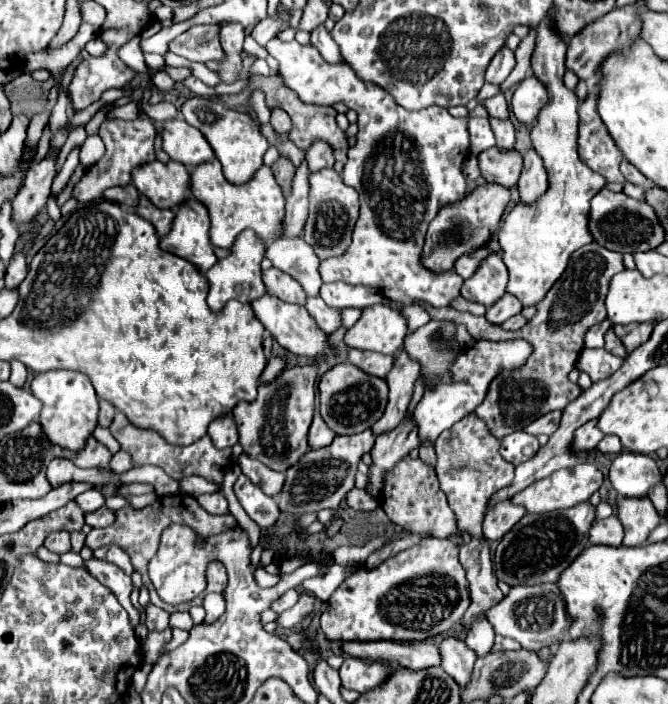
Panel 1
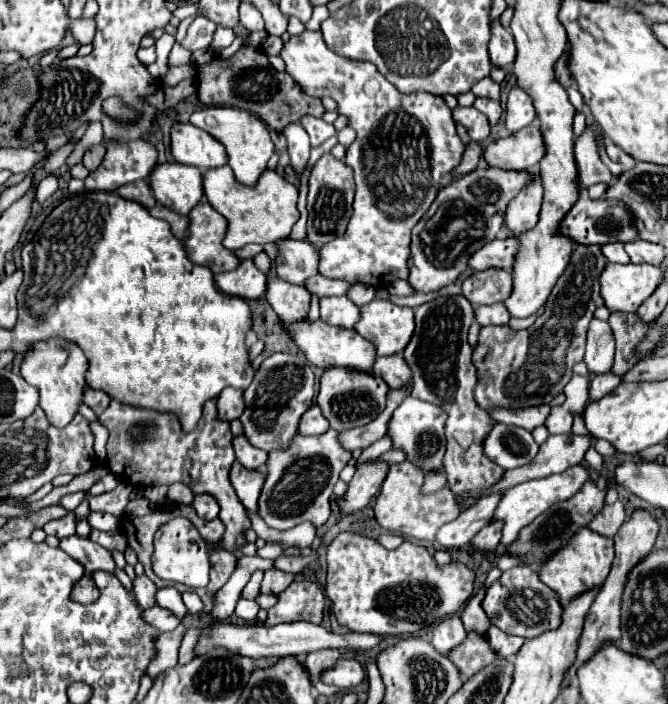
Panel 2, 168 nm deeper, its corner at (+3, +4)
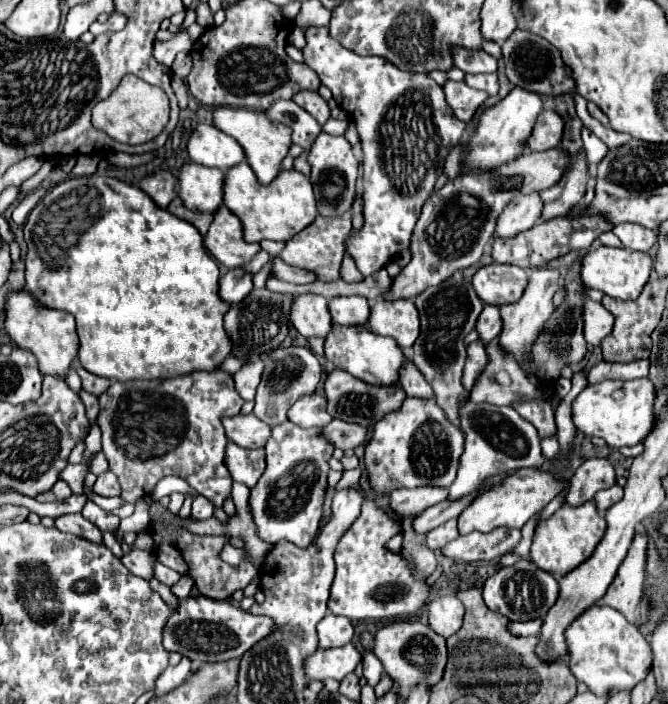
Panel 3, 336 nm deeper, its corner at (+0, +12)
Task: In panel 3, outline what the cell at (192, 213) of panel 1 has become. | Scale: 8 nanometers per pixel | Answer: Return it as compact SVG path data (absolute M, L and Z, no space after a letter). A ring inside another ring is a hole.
M220 204L214 212L210 230L204 236L204 246L226 268L248 264L260 250L258 244L244 242L240 220L224 204Z

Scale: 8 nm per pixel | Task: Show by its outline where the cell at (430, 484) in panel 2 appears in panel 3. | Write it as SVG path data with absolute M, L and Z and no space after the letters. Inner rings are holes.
M436 486L398 488L390 492L390 510L398 516L418 516L418 512L442 502L446 496L448 490Z

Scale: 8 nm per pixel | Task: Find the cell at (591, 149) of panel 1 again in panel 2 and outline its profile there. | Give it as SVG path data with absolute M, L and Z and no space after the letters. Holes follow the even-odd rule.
M587 128L583 136L575 140L575 162L577 162L577 172L579 172L579 190L587 190L593 184L609 184L613 180L609 168L601 162L599 152L597 152L597 140L595 134Z

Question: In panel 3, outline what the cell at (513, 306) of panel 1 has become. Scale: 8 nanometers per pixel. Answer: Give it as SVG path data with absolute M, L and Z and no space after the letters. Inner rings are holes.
M486 304L478 322L476 322L476 330L480 332L480 340L482 342L490 342L492 338L496 338L502 332L502 316L500 316L500 308Z

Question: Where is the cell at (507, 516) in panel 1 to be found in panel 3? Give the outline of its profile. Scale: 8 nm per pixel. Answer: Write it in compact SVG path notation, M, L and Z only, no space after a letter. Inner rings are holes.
M496 528L494 532L470 532L446 544L442 552L452 560L488 562L508 554L518 540L520 540L520 530L514 528Z

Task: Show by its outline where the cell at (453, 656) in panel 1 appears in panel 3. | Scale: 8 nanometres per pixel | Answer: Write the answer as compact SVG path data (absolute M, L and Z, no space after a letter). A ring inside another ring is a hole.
M436 596L428 604L430 628L444 638L458 632L458 628L462 626L462 618L464 618L464 606L456 596Z

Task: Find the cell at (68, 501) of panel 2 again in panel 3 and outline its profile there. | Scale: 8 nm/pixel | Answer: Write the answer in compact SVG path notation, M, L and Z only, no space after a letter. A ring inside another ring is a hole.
M58 480L50 492L38 494L36 498L38 498L40 502L56 502L56 500L66 500L66 498L70 498L70 496L72 496L70 486L68 486L64 480Z

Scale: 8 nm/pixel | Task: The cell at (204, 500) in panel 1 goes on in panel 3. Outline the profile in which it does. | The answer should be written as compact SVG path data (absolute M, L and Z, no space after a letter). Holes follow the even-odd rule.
M196 496L190 516L196 520L208 520L212 514L214 514L214 504L204 496Z

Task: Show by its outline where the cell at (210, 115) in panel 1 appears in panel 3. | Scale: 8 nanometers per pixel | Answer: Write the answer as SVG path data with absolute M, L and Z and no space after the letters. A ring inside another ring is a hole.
M230 106L216 108L214 114L212 114L212 122L214 122L216 128L220 128L228 136L232 136L242 146L242 150L246 154L246 162L252 168L252 172L256 174L258 182L270 184L274 180L274 176L282 170L280 162L288 154L288 148L292 144L290 128L286 128L284 124L272 122L262 112L252 112L252 110L246 110L246 108L230 108Z

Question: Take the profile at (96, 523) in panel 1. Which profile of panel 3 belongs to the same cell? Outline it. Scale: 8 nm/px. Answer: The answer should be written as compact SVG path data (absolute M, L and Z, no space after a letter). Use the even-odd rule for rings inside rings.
M106 472L106 474L98 476L98 480L94 484L94 492L100 496L106 496L106 498L112 498L112 496L120 496L122 488L118 484L118 478L112 472Z

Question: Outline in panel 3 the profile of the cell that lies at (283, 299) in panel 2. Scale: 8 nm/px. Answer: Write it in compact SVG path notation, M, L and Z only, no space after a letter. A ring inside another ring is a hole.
M298 294L292 300L290 322L304 336L326 336L330 332L332 320L326 308L326 298L318 294Z

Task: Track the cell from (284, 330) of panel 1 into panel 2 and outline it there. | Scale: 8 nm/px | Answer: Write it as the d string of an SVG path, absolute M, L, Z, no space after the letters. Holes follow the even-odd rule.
M321 320L317 322L295 322L291 326L285 324L285 330L293 336L293 340L297 342L297 346L305 352L307 360L313 366L319 368L333 368L333 366L341 366L347 370L359 370L359 372L371 372L373 364L375 364L375 344L371 344L369 340L365 340L363 336L359 336L355 330L347 330L347 328L335 328L329 326Z

